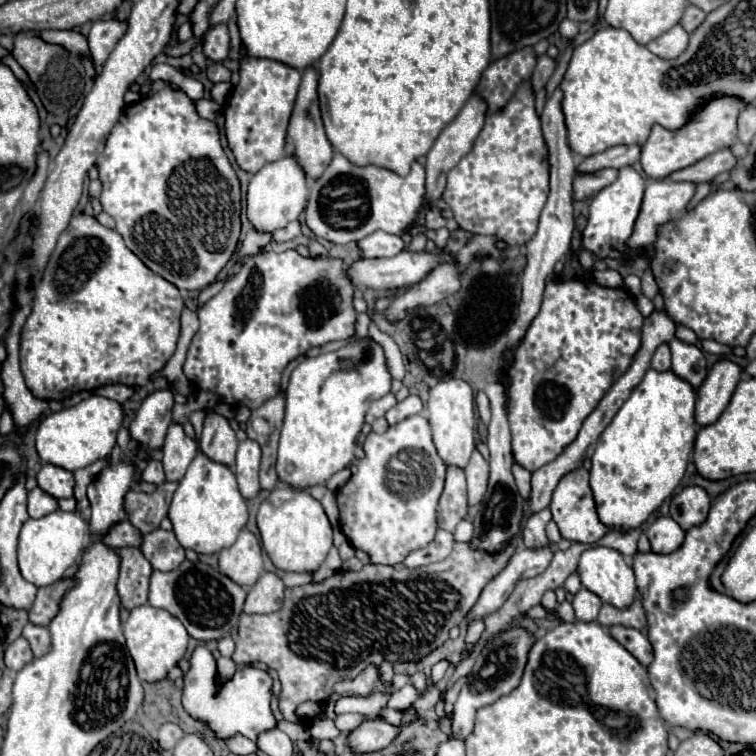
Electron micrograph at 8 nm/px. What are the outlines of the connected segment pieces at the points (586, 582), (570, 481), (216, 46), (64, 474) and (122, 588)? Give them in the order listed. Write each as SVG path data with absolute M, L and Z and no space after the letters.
M593 546L589 550L585 550L581 554L581 560L579 560L579 568L577 568L579 576L581 576L581 582L587 590L591 590L593 594L597 594L603 602L607 604L613 604L617 608L625 608L633 602L635 598L635 592L637 592L637 586L635 586L635 574L633 574L633 568L625 562L623 554L617 552L617 550L611 550L611 548L603 548L603 546Z
M577 468L561 478L561 482L557 484L557 488L553 492L553 500L551 500L549 508L553 512L553 520L559 528L559 534L565 540L595 544L597 540L601 540L609 532L609 526L605 526L597 516L593 492L589 488L589 472L585 468Z
M219 24L215 28L209 28L207 36L205 36L205 44L203 44L203 52L207 58L211 58L213 62L223 62L229 54L229 32L225 24Z
M43 464L43 468L37 474L37 482L39 482L41 490L49 492L57 500L73 496L73 486L75 486L73 472L69 472L65 468L59 468L53 464Z
M119 548L119 554L121 554L121 574L117 582L117 592L121 596L123 608L133 610L135 606L147 604L151 564L137 548Z

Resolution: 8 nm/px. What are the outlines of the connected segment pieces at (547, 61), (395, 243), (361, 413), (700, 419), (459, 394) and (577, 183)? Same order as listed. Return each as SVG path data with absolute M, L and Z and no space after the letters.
M547 54L539 56L539 58L537 58L537 66L535 66L535 70L533 70L533 76L531 76L533 88L535 88L535 90L543 88L545 82L551 78L553 70L555 70L555 60L549 58Z
M377 230L371 236L359 240L359 248L365 258L383 258L383 256L399 254L401 250L407 248L407 244L403 242L401 236Z
M369 336L353 340L339 350L323 352L315 358L303 360L289 378L285 392L285 420L279 438L279 456L277 456L277 474L281 482L293 486L315 486L325 484L335 472L347 468L355 458L355 442L365 424L365 412L373 400L383 398L391 392L393 376L387 370L387 360L383 348L373 342Z
M721 360L711 368L711 372L697 390L695 424L699 428L713 424L719 418L719 414L727 408L739 378L741 368L731 360Z
M449 378L435 384L427 402L429 424L433 428L433 442L445 464L465 468L471 452L475 450L475 396L473 388L461 378Z
M603 168L593 174L575 174L573 178L573 200L585 200L593 194L597 194L603 186L609 186L615 182L617 170L615 168Z

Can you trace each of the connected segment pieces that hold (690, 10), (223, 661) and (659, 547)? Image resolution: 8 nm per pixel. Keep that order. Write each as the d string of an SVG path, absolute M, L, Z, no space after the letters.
M689 4L687 8L685 8L685 14L683 14L683 18L681 18L681 26L687 30L687 32L693 32L703 20L705 20L705 12L703 10L699 10L697 6L693 6L693 4Z
M223 656L217 658L217 682L219 684L227 682L227 678L231 678L231 674L235 674L235 670L237 670L237 666L231 658L223 658Z
M661 516L647 528L647 536L651 540L653 552L669 554L683 544L685 530L671 516Z

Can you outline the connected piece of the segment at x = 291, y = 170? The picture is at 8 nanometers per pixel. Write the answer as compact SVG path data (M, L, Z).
M285 154L275 162L265 164L259 172L253 174L247 190L247 216L257 230L273 232L287 226L291 220L297 220L307 204L307 174L299 166L295 154Z

